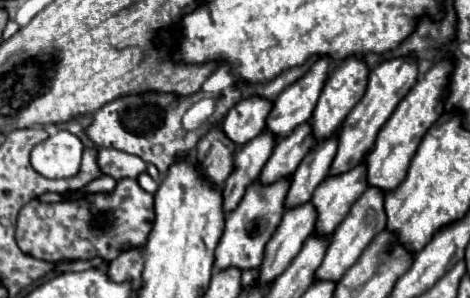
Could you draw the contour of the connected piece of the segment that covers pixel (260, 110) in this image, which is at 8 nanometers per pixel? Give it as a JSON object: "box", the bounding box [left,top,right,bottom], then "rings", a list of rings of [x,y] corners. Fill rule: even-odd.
{"box":[222,96,272,146],"rings":[[[258,96],[238,102],[222,122],[226,138],[232,140],[236,146],[244,146],[246,142],[262,134],[266,128],[266,116],[270,114],[270,108],[272,104]]]}

